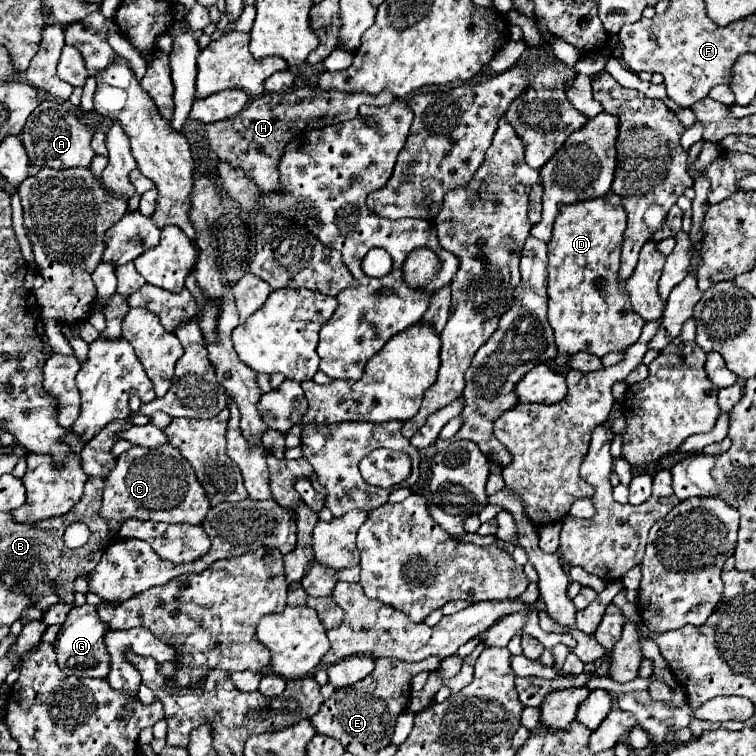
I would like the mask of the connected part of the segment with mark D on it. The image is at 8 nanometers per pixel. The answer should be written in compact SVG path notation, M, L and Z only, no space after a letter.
M613 193L603 195L599 199L581 201L575 205L565 205L559 211L559 217L553 227L553 237L549 241L549 325L555 333L555 345L559 353L579 353L587 351L591 355L603 357L613 351L623 351L627 345L635 343L641 335L643 319L635 315L629 303L629 293L625 283L619 281L619 255L623 243L627 215L623 213L623 205L619 197Z

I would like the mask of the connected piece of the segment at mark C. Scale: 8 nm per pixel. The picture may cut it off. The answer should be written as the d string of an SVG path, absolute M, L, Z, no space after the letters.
M163 445L159 449L131 447L127 453L117 457L117 465L105 479L103 491L103 517L109 521L111 533L117 535L119 521L115 517L135 517L165 523L193 523L199 525L211 503L205 489L197 481L197 475L187 459L181 457L179 449L173 445Z

